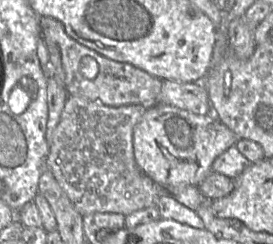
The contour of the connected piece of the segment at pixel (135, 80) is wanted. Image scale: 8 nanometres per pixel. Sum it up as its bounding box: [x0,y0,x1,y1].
[40,17,161,108]

